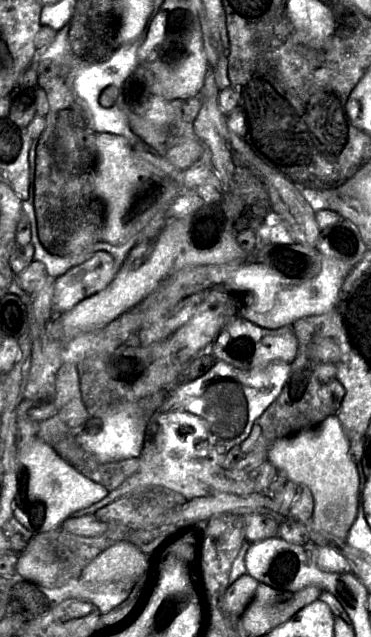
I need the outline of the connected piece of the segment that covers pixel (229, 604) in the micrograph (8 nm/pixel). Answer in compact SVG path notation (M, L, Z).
M245 573L229 584L222 598L222 612L231 621L239 620L254 598L259 584L254 577Z

